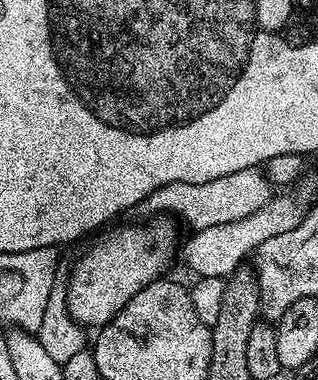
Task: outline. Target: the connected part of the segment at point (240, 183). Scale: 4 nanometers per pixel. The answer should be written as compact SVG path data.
M260 169L240 170L219 180L207 180L207 184L183 184L172 182L161 186L151 196L147 196L135 208L136 213L161 214L166 210L177 218L182 218L194 231L221 224L221 218L237 221L260 209L271 198L271 185Z

